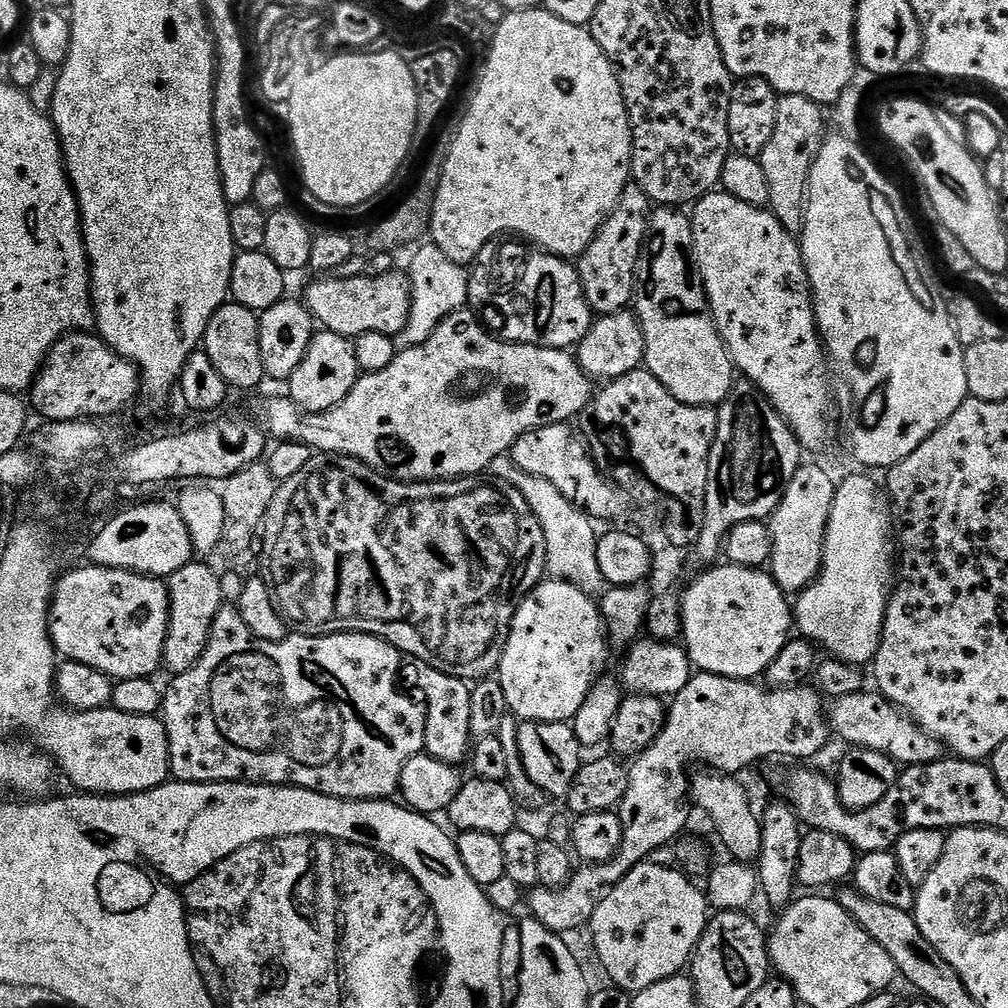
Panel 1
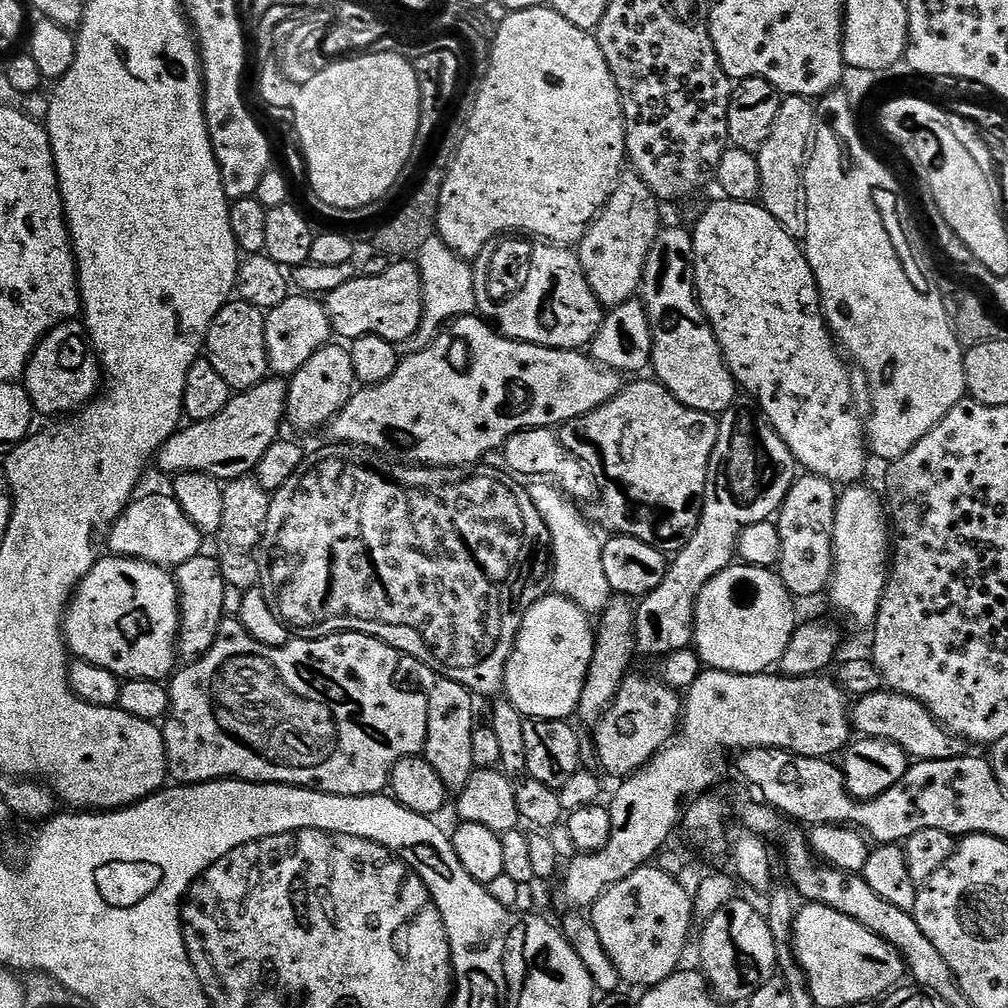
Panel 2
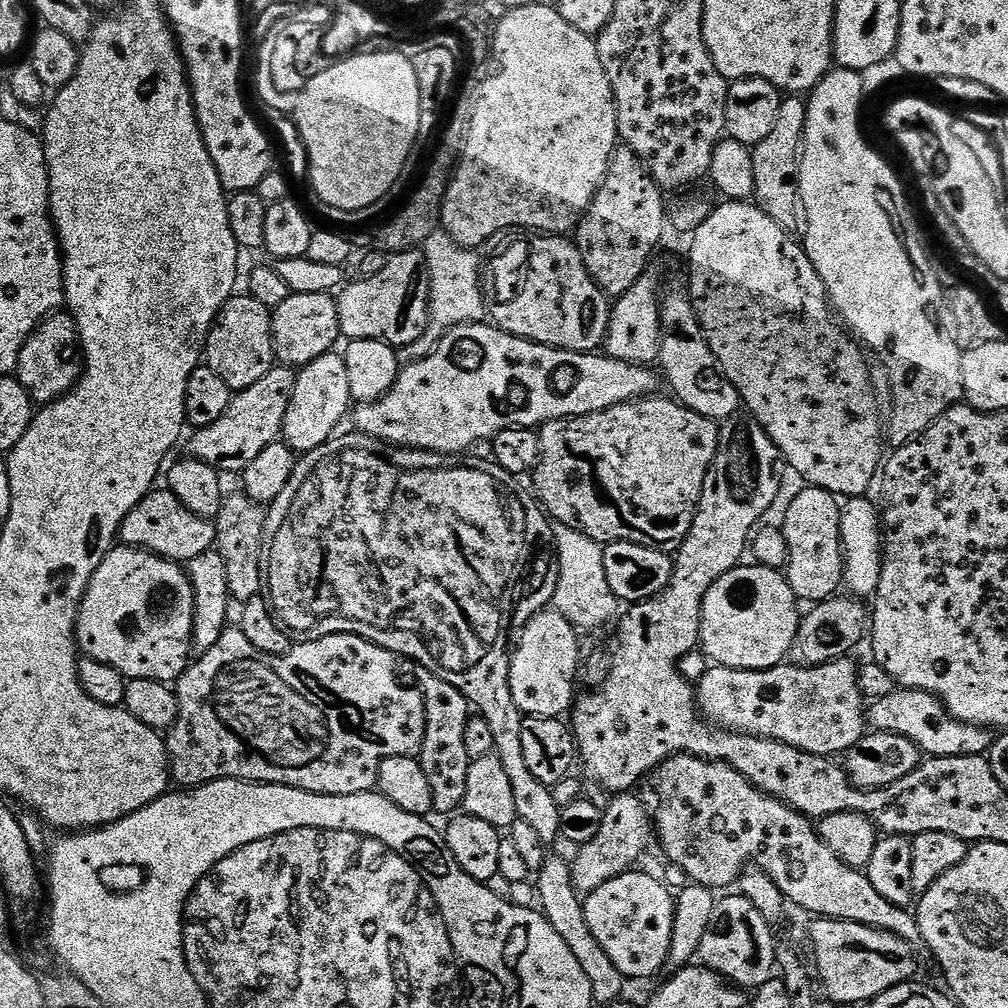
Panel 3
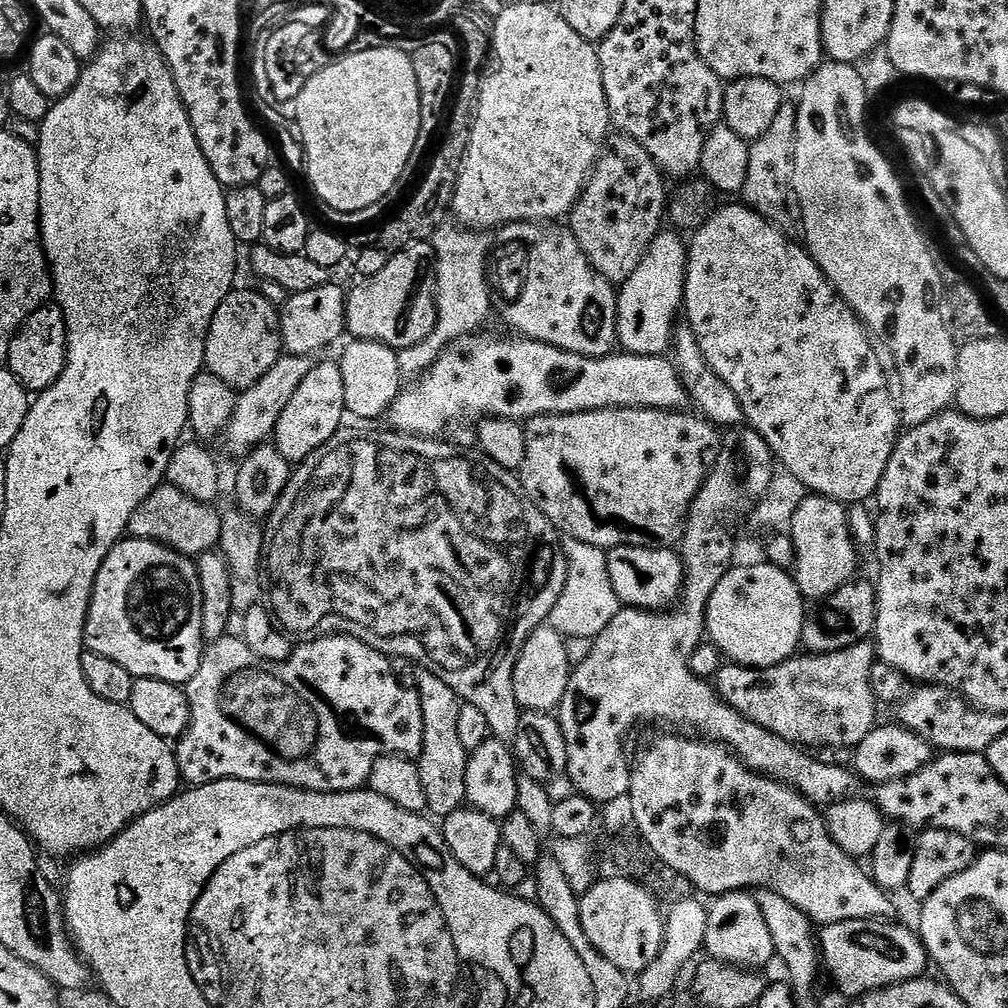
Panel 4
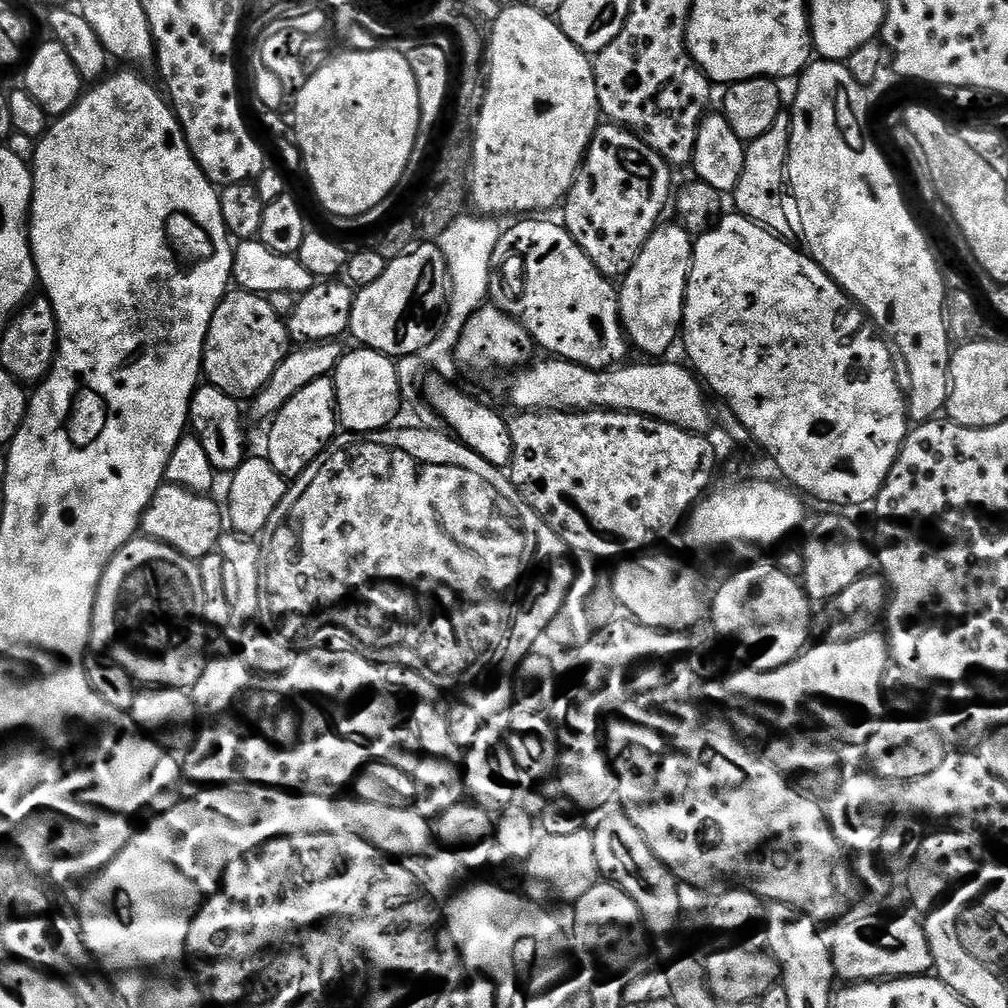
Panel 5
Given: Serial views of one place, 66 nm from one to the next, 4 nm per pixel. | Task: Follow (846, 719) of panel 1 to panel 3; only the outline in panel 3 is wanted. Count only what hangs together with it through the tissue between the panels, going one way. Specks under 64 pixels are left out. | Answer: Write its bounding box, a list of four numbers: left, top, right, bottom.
[866,688,994,758]

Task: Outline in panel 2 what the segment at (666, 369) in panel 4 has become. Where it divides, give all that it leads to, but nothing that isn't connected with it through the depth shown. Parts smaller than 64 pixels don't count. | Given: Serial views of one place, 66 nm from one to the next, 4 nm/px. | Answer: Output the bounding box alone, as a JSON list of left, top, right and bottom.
[330,314,622,470]

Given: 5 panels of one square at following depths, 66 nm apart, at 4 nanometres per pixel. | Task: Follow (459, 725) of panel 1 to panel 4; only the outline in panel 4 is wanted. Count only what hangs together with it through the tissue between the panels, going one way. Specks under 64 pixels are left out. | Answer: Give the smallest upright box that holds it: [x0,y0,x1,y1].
[411,666,470,818]

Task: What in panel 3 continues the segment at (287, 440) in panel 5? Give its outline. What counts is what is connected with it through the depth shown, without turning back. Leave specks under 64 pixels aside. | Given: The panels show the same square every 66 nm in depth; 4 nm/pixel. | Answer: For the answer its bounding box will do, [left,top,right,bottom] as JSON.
[283,350,353,454]

